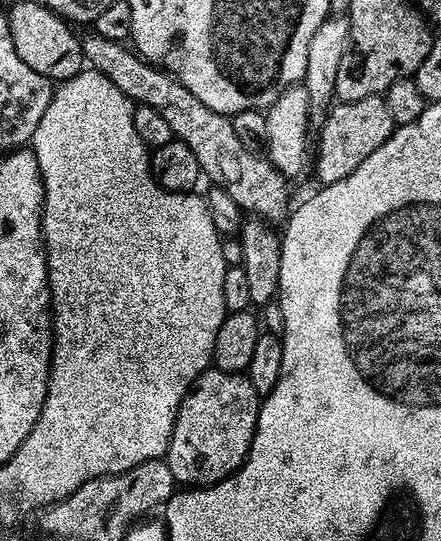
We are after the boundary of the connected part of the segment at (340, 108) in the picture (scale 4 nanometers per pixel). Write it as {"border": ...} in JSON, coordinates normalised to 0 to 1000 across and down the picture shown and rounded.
{"border":[[[868,176],[764,190],[732,222],[726,262],[717,270],[717,325],[728,342],[776,336],[776,329],[803,322],[803,314],[812,314],[812,307],[857,277],[857,270],[887,257],[893,242],[880,189]]]}

